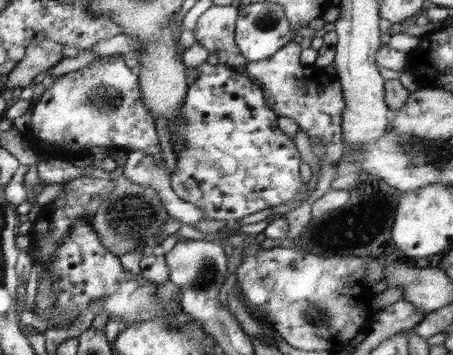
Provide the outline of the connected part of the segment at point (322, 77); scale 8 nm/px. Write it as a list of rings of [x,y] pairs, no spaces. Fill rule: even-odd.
[[[294,39],[269,58],[248,62],[245,72],[249,78],[257,80],[265,101],[275,114],[291,118],[309,135],[311,142],[323,141],[324,161],[337,163],[346,151],[341,130],[341,115],[345,111],[343,88],[337,76],[318,70],[315,65],[303,66],[300,63],[301,50],[298,39]]]

